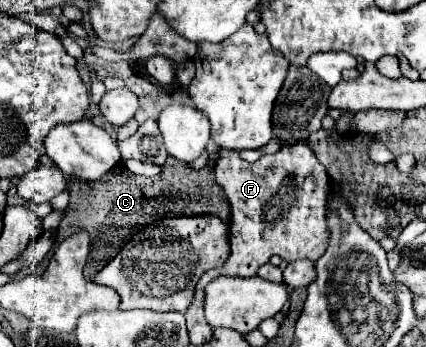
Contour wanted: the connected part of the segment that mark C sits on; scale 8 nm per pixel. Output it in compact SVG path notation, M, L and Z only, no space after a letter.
M121 164L95 182L75 178L71 182L69 196L71 196L69 200L71 214L75 214L75 202L87 202L77 212L77 214L87 216L87 222L81 222L79 226L87 230L91 236L91 250L85 264L85 276L93 280L95 284L111 286L121 296L121 310L147 308L155 312L169 312L169 310L185 312L193 300L195 284L199 282L199 278L207 270L219 268L229 256L227 224L219 216L215 214L179 216L179 218L159 216L155 212L155 180L137 176Z

